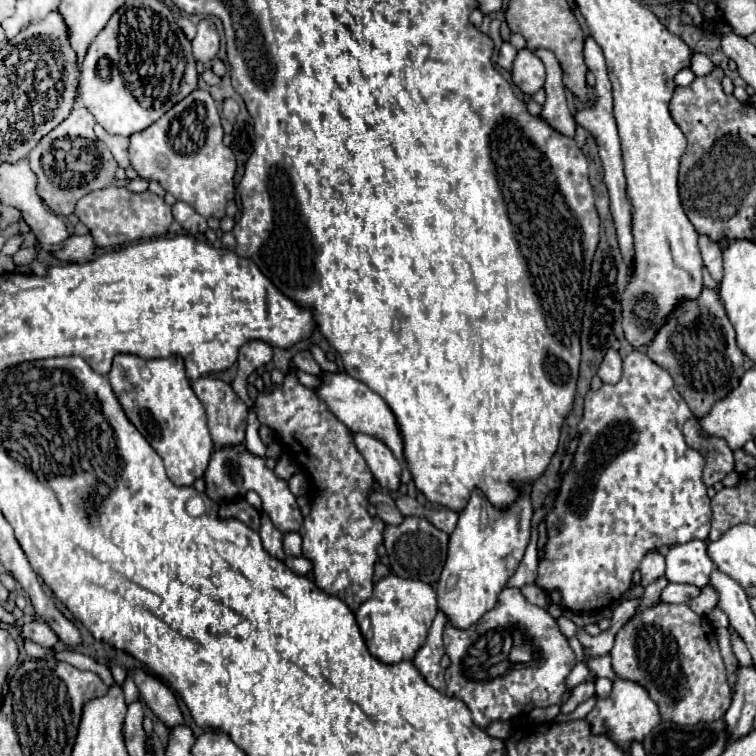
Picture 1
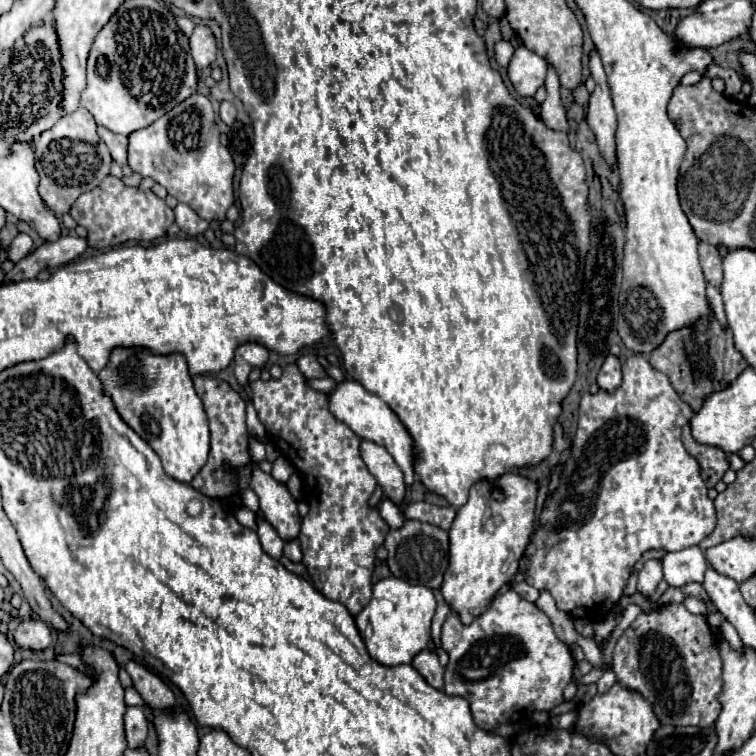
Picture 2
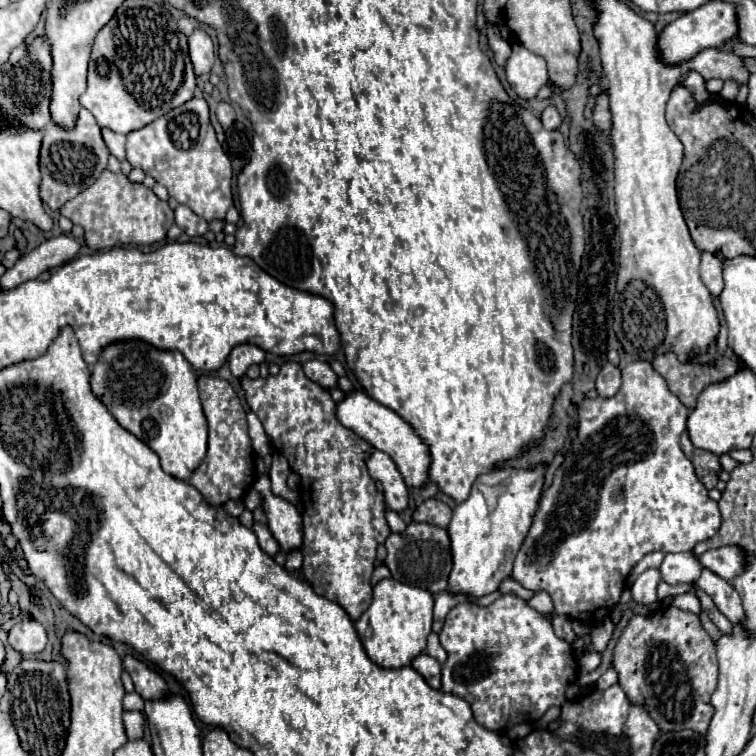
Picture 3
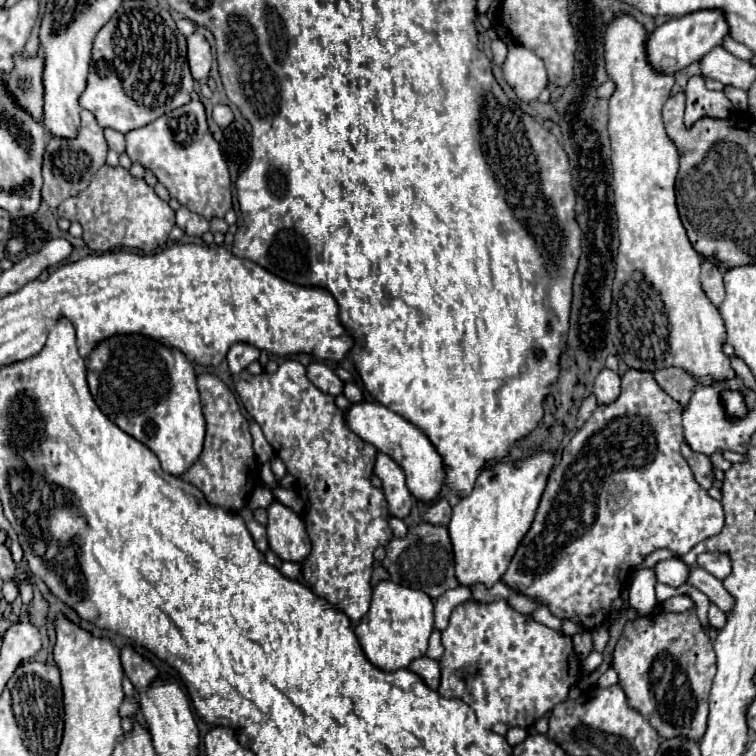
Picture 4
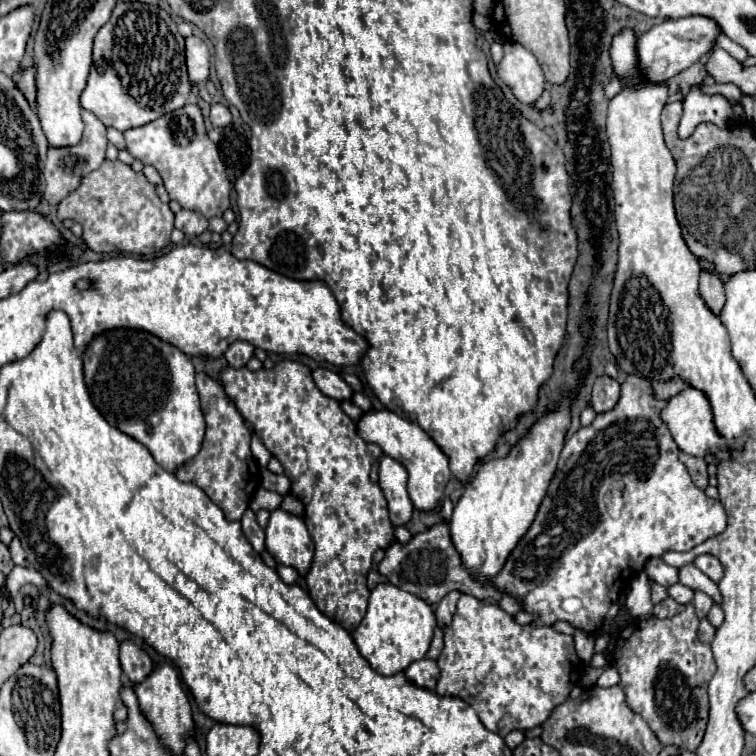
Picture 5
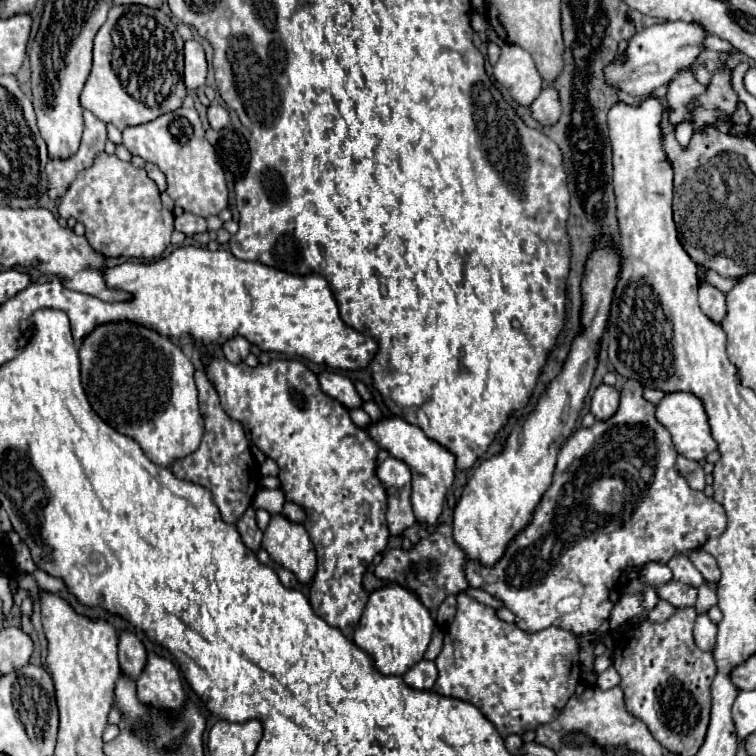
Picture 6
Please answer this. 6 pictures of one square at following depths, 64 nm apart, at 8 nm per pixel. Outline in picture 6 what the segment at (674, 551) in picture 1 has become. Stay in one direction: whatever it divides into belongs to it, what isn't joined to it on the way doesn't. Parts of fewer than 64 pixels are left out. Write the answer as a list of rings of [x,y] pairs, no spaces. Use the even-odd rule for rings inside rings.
[[[650,562],[650,564],[646,564],[640,570],[640,580],[646,582],[646,584],[650,584],[650,586],[662,586],[662,584],[666,584],[666,582],[672,580],[672,574],[666,568],[666,564]]]

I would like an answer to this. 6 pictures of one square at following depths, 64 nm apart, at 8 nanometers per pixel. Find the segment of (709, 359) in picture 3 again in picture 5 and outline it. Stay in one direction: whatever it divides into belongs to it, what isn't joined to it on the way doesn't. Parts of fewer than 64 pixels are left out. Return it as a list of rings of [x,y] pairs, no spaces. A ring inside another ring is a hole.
[[[674,378],[672,382],[654,382],[652,384],[652,394],[658,398],[658,400],[668,400],[670,396],[678,394],[680,390],[688,388],[680,378]]]

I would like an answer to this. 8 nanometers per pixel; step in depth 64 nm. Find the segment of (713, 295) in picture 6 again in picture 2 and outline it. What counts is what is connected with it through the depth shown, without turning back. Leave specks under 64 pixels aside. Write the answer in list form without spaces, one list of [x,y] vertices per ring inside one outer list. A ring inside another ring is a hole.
[[[702,242],[698,250],[700,250],[700,264],[702,264],[706,282],[720,288],[720,284],[722,284],[722,256],[720,256],[720,252],[706,242]]]

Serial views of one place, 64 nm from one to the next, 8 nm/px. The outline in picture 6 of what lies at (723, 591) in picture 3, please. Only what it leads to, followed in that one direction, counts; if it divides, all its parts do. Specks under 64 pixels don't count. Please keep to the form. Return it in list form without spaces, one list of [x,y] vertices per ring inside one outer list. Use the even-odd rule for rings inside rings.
[[[684,554],[672,556],[666,566],[670,568],[672,578],[678,580],[678,582],[686,582],[686,584],[692,584],[692,586],[702,586],[704,584],[704,578],[700,576],[700,572],[690,564],[688,556],[684,556]]]

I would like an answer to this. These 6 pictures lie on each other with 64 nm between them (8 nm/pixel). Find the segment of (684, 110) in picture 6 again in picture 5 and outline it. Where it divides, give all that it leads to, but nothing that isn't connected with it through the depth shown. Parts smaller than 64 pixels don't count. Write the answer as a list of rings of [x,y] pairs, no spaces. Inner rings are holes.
[[[716,83],[712,86],[702,85],[700,86],[700,90],[702,90],[702,92],[705,94],[720,93],[724,95],[729,101],[735,101],[738,102],[738,104],[741,104],[742,92],[736,85],[732,83]]]

